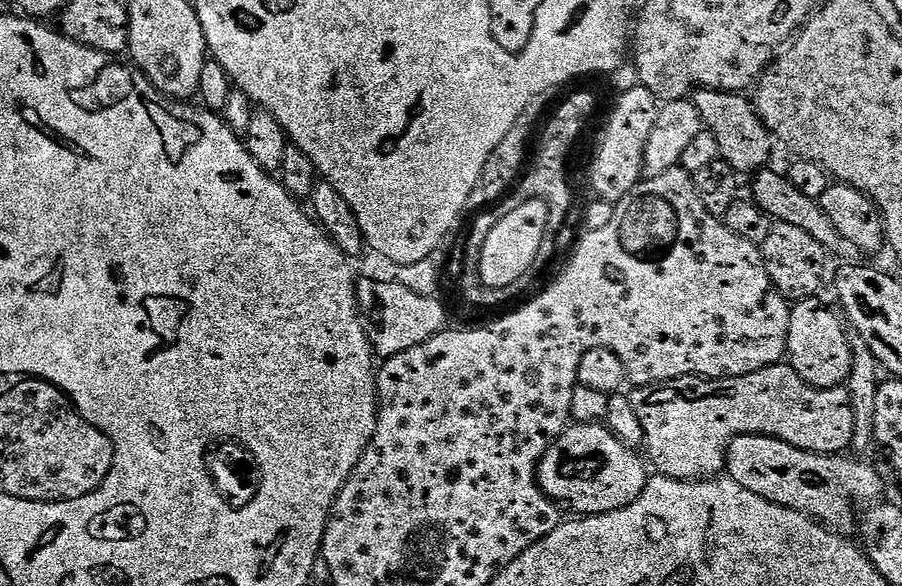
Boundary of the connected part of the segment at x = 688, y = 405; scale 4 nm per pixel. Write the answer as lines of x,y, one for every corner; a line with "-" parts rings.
781,362
754,374
725,380
706,380
702,376
683,376
667,384
640,386
631,393
634,414
642,422
643,447
648,448
647,459
659,475
675,480
706,480
725,471
728,444
735,436
773,436
795,448
821,454
840,454
856,432
856,412
847,387
815,388
802,379
791,364

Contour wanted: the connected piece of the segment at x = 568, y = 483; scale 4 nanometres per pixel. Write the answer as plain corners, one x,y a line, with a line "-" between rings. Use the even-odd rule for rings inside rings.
572,422
546,450
536,469
536,479
549,500
568,507
572,514
581,517
606,514
633,504
648,485
649,469
636,455
603,423

